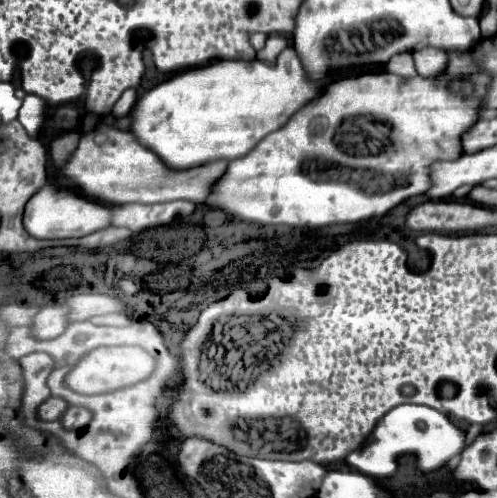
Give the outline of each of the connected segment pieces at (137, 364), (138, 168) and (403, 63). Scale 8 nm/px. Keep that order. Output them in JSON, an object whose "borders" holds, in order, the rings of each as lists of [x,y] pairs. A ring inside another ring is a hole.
{"borders":[[[[132,345],[130,347],[100,347],[90,351],[90,355],[84,355],[74,365],[74,369],[66,377],[66,383],[70,389],[78,393],[88,393],[88,395],[108,393],[108,391],[130,387],[148,379],[154,373],[154,369],[156,369],[156,361],[142,347],[132,347]]],[[[98,125],[82,135],[78,149],[62,167],[68,183],[90,199],[106,205],[124,203],[166,203],[186,199],[194,205],[206,205],[212,185],[224,175],[226,159],[198,165],[192,169],[172,169],[154,151],[140,145],[132,131],[120,131],[110,125]]],[[[398,53],[398,55],[394,55],[384,65],[384,71],[400,75],[400,77],[414,77],[416,75],[416,67],[414,67],[414,61],[412,61],[412,53]]]]}

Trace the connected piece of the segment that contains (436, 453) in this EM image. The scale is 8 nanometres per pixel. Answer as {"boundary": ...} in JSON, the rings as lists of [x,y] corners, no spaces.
{"boundary":[[[398,405],[376,423],[372,437],[368,437],[360,449],[352,451],[346,457],[346,463],[364,475],[386,479],[396,473],[398,459],[402,455],[414,455],[422,471],[434,471],[444,467],[454,455],[462,451],[464,437],[466,433],[452,425],[450,419],[436,409],[426,405]]]}

